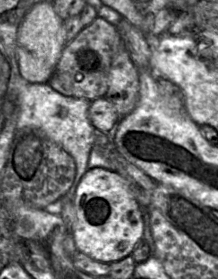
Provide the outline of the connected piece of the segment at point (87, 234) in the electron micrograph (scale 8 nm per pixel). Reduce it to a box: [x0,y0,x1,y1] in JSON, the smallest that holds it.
[72,168,143,263]

